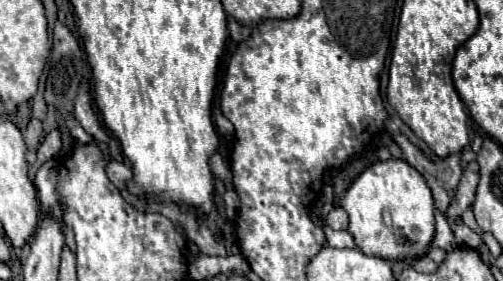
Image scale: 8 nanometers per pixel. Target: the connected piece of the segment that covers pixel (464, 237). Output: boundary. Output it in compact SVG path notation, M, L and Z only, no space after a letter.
M458 220L456 224L450 224L450 226L452 226L452 232L456 236L458 246L462 246L462 248L478 248L482 244L482 236L472 232L468 226L464 226L462 220Z

